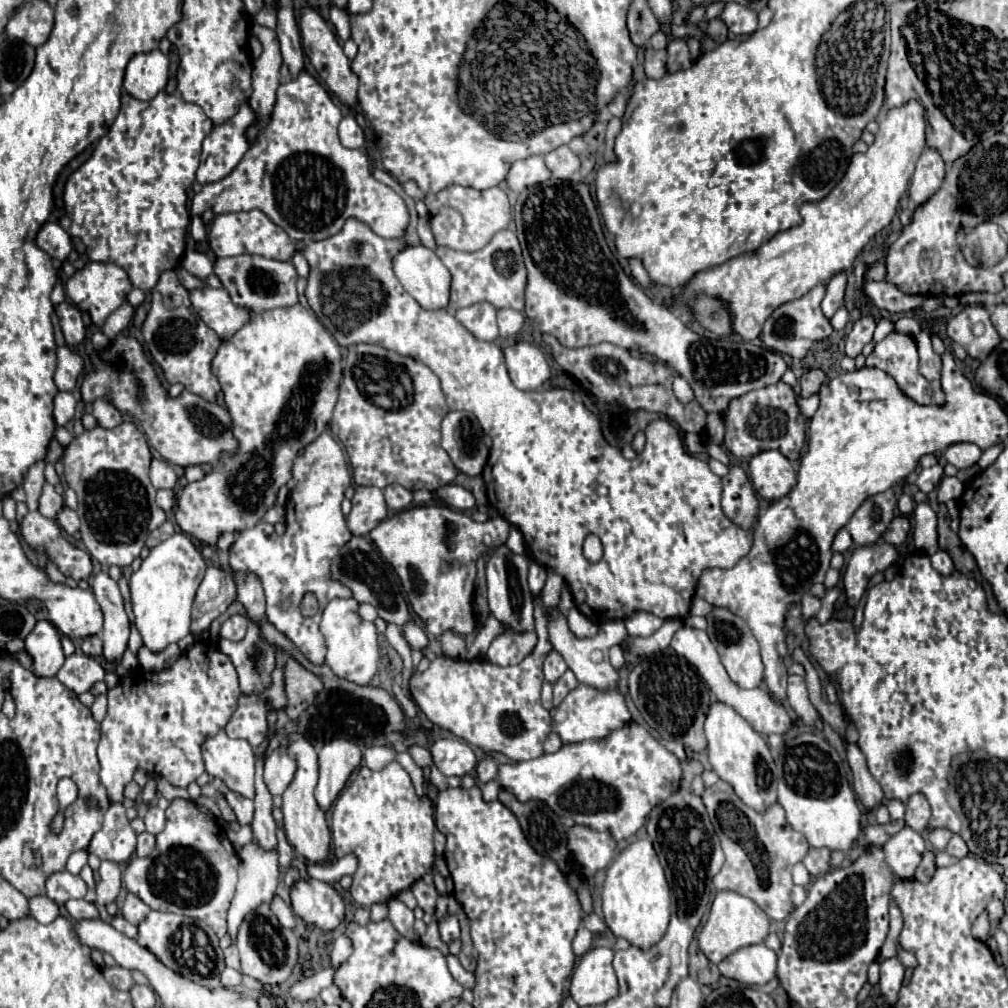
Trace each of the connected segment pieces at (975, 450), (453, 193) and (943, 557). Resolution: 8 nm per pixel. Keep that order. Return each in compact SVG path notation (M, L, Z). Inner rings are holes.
M955 443L955 445L949 445L943 455L945 459L955 465L957 469L969 469L973 465L977 465L979 457L981 457L981 449L973 443Z
M449 185L437 195L425 195L423 201L431 215L431 231L437 245L451 247L455 251L477 251L485 247L491 241L491 237L497 231L505 229L511 221L509 197L501 187L477 191L471 187Z
M937 551L931 557L931 563L933 563L933 569L943 573L943 575L949 575L953 571L953 561L951 561L951 557L945 551Z

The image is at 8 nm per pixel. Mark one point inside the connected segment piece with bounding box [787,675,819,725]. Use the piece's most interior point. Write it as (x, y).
(797, 695)

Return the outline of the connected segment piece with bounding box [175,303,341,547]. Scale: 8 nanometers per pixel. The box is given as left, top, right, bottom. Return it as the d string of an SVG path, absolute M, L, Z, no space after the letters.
M297 303L251 315L231 339L221 343L211 361L211 371L219 379L227 411L233 419L237 449L235 453L223 453L203 479L183 487L181 497L177 499L175 521L183 533L213 547L221 533L235 533L261 523L263 515L275 505L279 489L291 479L291 467L297 453L327 429L339 395L341 349L315 313Z

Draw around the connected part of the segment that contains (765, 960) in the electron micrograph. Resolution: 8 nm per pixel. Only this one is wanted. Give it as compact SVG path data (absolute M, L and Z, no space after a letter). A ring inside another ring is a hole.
M763 943L749 945L719 963L719 971L745 985L765 985L775 977L777 955Z

